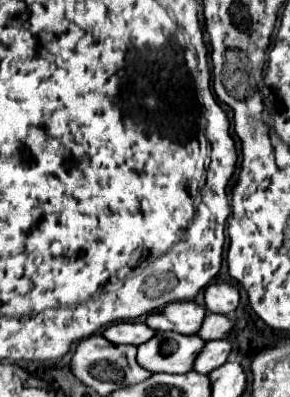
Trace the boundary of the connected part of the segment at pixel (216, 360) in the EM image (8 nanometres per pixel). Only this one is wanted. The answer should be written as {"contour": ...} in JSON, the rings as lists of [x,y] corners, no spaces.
{"contour":[[[221,339],[221,341],[209,341],[203,351],[199,353],[199,357],[195,359],[195,365],[193,369],[197,373],[203,373],[203,375],[209,375],[213,369],[221,367],[225,361],[227,361],[227,355],[231,353],[231,343],[227,339]]]}

